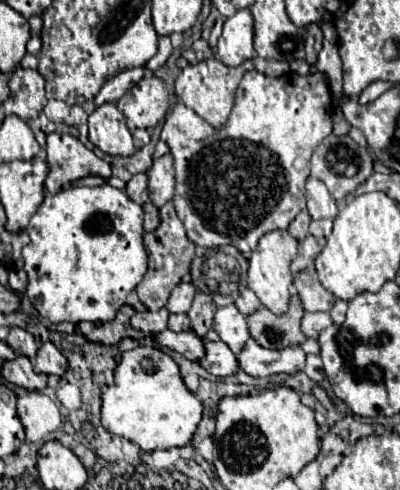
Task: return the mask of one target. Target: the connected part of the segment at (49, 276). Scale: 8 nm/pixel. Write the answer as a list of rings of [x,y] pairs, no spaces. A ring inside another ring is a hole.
[[[104,183],[98,187],[68,187],[56,195],[46,195],[30,219],[30,243],[22,249],[24,271],[28,273],[26,295],[38,309],[40,317],[50,323],[62,321],[112,321],[126,303],[126,295],[142,281],[146,273],[146,249],[142,245],[144,211],[124,191]]]

